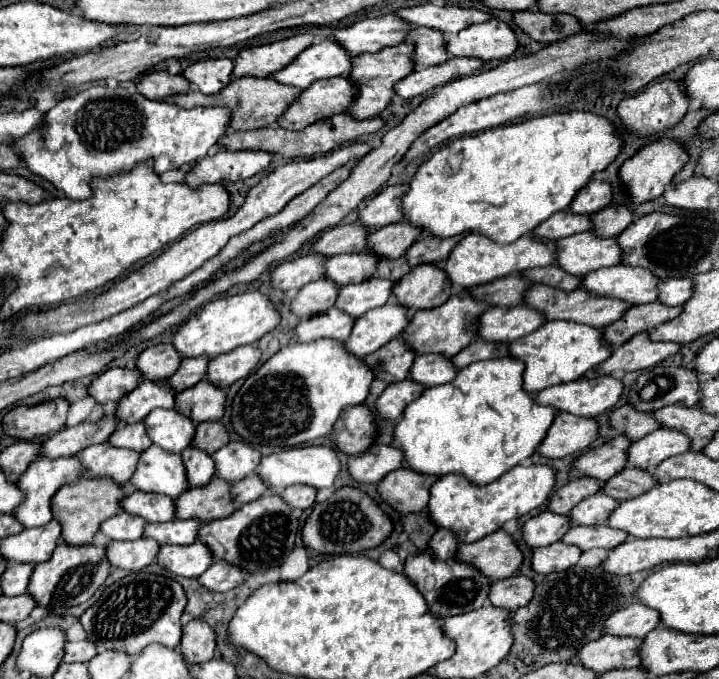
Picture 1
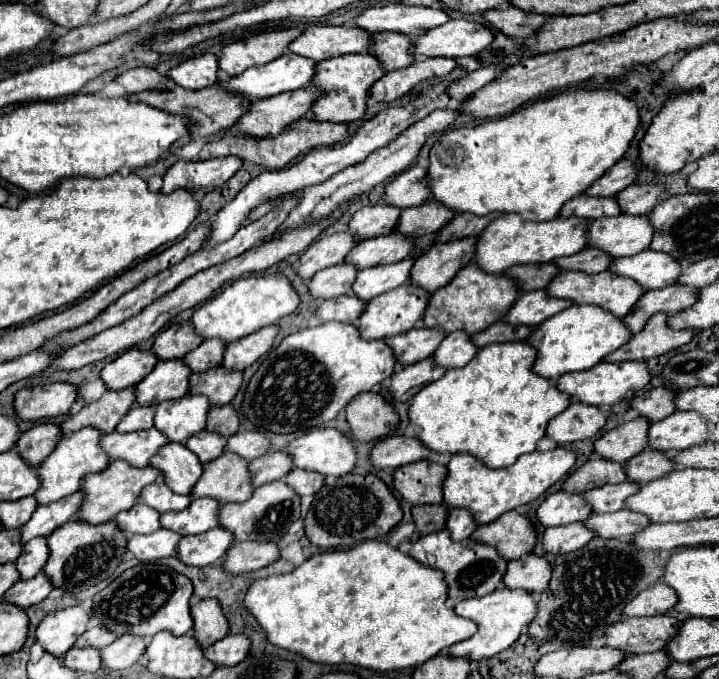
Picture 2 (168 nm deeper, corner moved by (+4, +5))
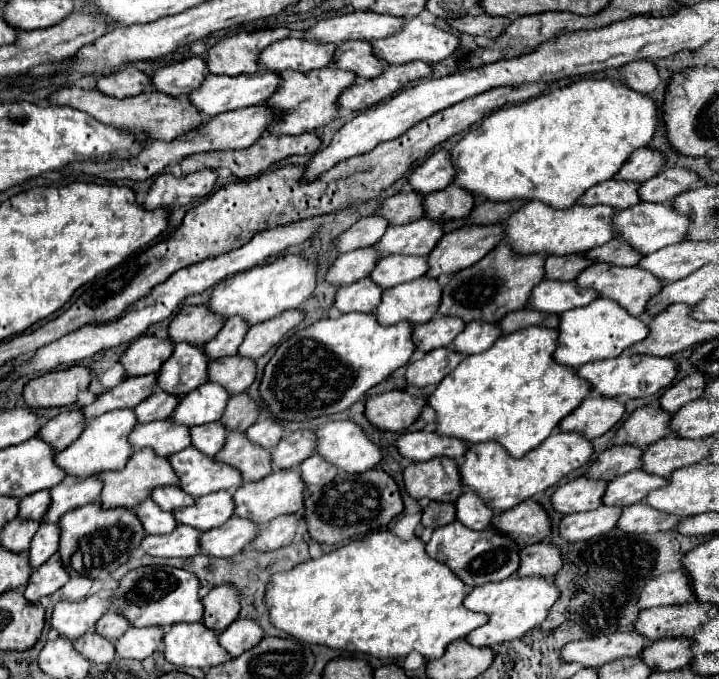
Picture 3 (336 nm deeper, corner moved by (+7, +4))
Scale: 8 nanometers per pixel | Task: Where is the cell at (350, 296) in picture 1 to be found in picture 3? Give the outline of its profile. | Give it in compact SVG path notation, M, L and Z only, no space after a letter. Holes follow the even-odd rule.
M385 255L379 259L371 279L379 283L383 289L395 287L405 281L413 281L423 277L429 271L427 257L407 257L407 255Z

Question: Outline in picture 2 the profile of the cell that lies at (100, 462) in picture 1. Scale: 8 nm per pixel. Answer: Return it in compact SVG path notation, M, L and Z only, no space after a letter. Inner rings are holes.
M154 428L142 430L136 434L102 434L100 436L100 448L106 452L110 460L124 460L130 466L144 468L148 466L148 460L160 446L164 446L168 440Z

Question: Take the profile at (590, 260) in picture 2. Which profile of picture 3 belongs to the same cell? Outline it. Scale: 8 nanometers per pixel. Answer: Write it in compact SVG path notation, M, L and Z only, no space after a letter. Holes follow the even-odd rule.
M613 239L585 255L593 261L603 261L603 263L621 265L621 267L633 267L633 265L637 265L637 261L643 259L643 255L623 239Z

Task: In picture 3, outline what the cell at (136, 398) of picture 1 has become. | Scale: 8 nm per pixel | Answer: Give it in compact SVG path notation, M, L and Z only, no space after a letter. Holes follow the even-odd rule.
M177 343L173 355L163 363L159 371L159 389L173 395L187 395L199 385L207 383L209 357L201 345Z

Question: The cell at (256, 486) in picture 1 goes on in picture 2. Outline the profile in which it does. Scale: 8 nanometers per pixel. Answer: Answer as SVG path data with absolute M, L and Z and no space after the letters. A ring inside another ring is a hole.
M268 452L252 460L248 466L254 488L284 478L290 472L290 468L292 468L292 462L288 462L288 458L284 458L284 454L280 452Z

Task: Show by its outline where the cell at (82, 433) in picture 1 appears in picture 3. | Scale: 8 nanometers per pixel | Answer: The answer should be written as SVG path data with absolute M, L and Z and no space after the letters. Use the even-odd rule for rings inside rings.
M157 373L151 375L139 375L129 377L117 387L101 393L91 405L83 407L83 413L87 419L103 415L107 411L115 411L121 407L137 407L143 399L147 399L151 393L155 393L157 387Z

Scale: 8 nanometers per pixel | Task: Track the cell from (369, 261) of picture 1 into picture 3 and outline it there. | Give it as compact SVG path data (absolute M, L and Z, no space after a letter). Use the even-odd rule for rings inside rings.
M421 217L419 221L407 225L389 227L387 233L379 239L379 243L375 243L375 249L379 251L381 257L393 253L429 255L441 237L443 237L443 221Z

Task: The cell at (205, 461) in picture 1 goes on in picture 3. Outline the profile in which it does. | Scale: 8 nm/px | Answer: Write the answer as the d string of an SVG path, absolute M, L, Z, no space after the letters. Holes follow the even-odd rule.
M219 421L197 425L197 427L191 427L191 445L209 457L215 457L225 445L225 435L227 435L227 429Z

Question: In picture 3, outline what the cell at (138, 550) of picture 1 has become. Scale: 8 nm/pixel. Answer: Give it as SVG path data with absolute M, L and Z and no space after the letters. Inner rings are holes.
M179 525L169 535L147 535L141 547L153 557L193 557L201 553L201 529Z

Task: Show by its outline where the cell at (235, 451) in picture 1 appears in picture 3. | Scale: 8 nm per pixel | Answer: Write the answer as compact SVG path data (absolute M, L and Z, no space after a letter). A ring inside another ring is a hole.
M265 419L265 421L257 421L253 427L247 429L247 437L253 443L259 443L267 449L277 447L277 443L281 441L281 437L285 435L285 427L273 419Z

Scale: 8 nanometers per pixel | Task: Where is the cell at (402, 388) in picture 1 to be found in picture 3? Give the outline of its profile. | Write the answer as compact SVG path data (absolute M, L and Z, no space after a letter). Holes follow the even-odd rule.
M441 347L429 351L423 359L407 365L407 383L415 387L433 387L439 385L467 355L451 347Z

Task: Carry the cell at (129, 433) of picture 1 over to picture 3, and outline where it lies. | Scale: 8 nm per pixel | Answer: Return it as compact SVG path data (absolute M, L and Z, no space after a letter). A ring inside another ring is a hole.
M157 391L157 393L149 395L149 399L145 399L143 403L139 403L135 407L135 415L137 415L139 423L149 423L155 419L167 419L175 411L177 403L179 403L177 395Z

